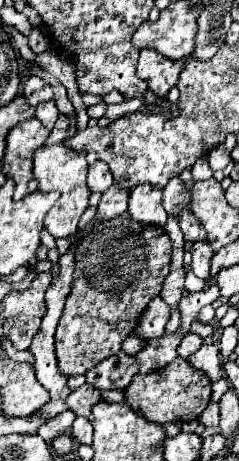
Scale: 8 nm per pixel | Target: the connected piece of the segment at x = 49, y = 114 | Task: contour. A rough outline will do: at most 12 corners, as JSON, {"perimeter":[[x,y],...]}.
{"perimeter":[[53,100],[37,106],[37,120],[51,130],[59,110]]}

